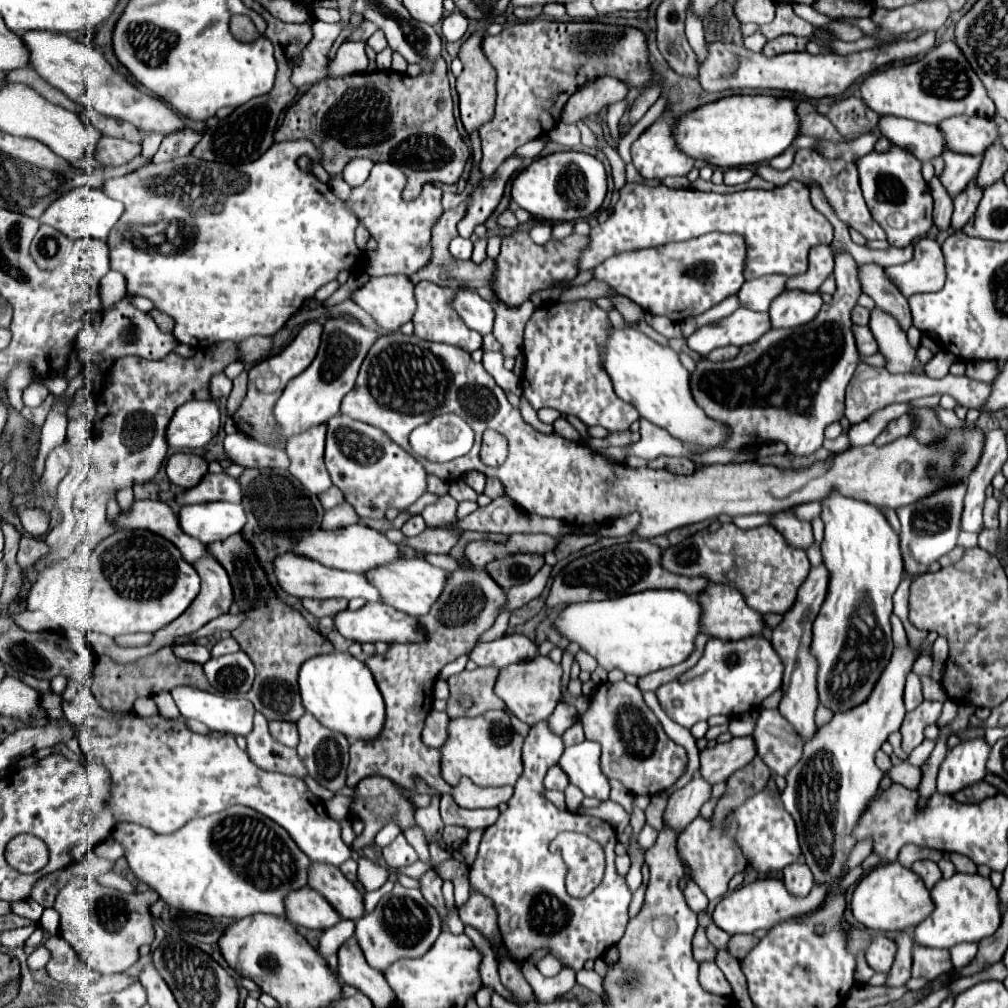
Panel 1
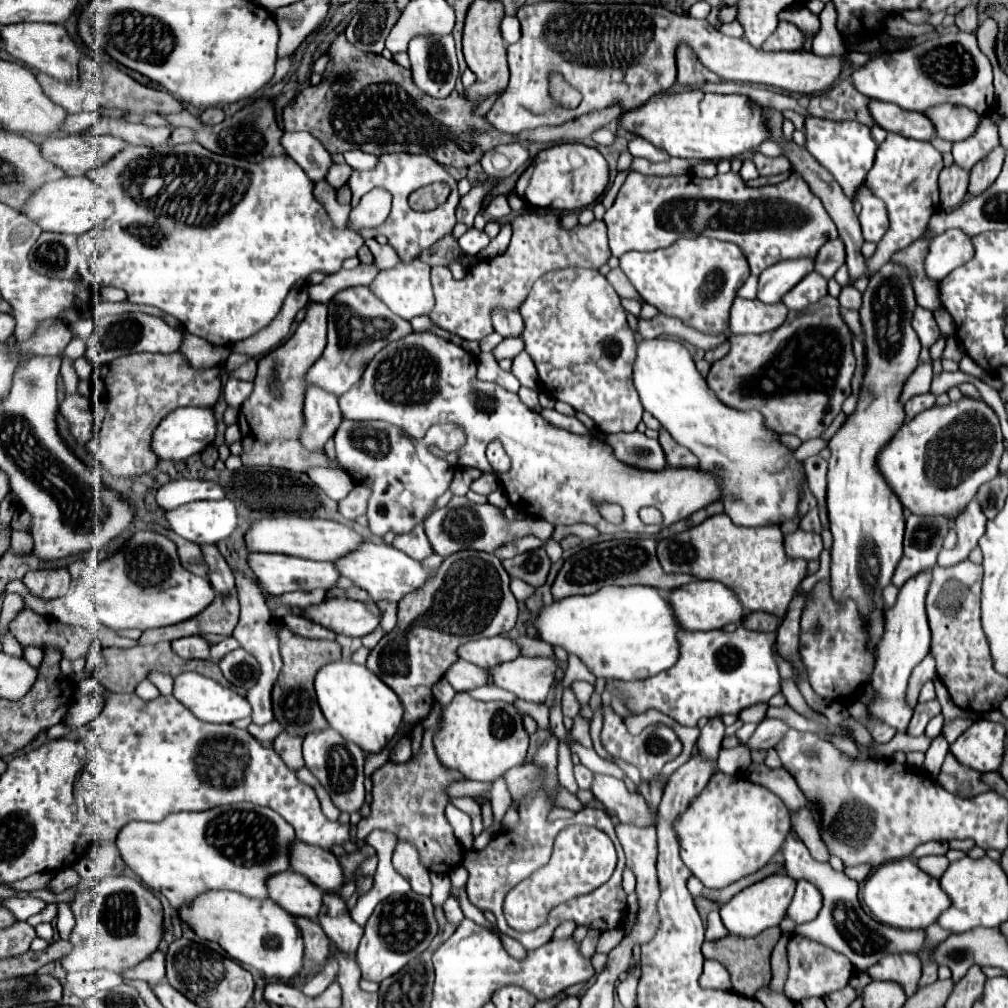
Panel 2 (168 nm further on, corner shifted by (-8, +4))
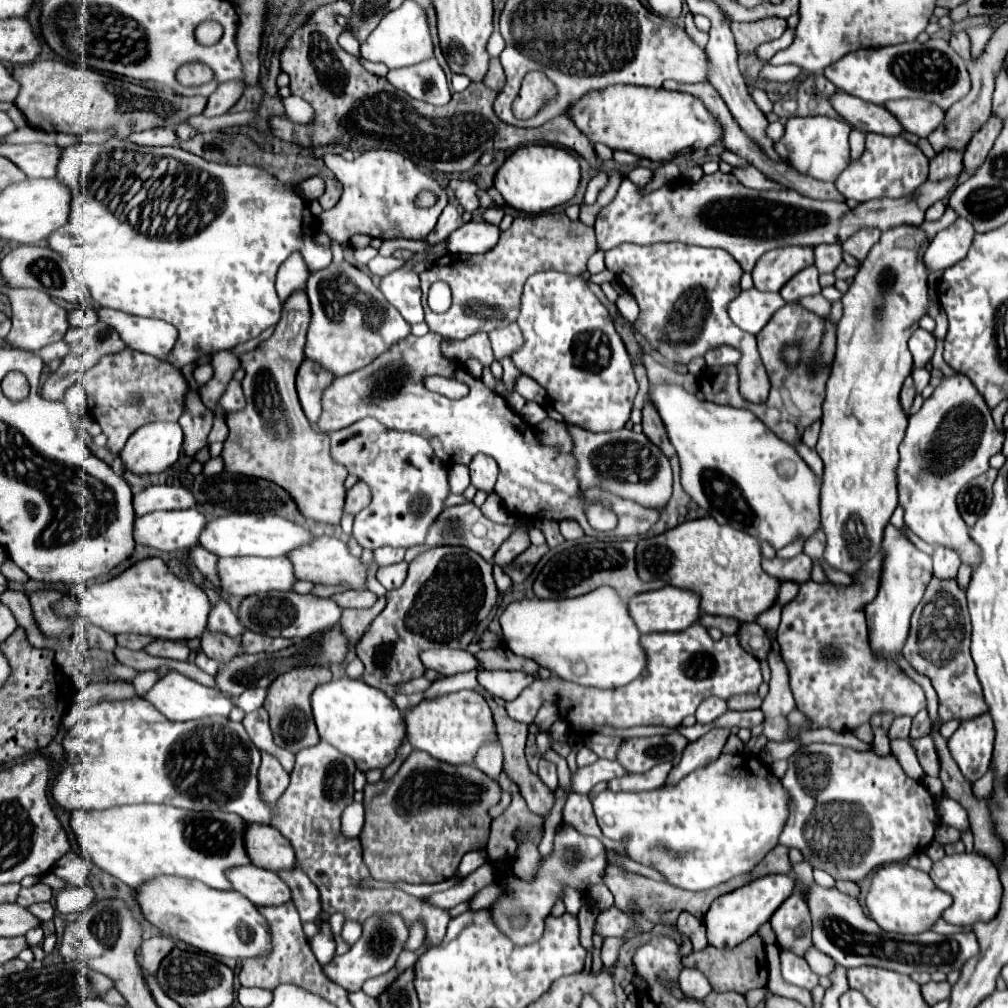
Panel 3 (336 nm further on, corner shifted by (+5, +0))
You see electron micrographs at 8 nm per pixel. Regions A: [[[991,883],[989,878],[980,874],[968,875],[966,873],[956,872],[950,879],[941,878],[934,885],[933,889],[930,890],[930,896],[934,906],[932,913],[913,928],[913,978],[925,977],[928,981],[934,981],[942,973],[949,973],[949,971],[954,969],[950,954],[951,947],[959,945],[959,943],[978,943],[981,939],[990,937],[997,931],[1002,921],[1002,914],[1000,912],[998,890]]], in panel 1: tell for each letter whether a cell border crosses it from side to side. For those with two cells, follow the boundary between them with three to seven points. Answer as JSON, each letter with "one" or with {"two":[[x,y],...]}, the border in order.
{"A":{"two":[[914,944],[918,943],[930,948],[946,948],[949,950]]}}

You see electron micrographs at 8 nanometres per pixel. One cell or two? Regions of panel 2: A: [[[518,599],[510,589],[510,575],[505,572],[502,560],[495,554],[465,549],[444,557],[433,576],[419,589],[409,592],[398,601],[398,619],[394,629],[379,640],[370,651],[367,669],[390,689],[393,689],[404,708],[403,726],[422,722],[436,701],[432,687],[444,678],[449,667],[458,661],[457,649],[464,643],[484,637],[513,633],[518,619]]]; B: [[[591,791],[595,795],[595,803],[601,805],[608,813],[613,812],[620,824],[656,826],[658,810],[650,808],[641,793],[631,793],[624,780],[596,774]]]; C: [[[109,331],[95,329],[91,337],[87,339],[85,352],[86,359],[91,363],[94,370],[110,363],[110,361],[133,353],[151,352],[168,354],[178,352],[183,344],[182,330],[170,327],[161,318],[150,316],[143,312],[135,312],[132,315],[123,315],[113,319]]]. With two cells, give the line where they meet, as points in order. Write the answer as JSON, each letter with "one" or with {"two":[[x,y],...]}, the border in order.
{"A":"one","B":"one","C":"one"}

